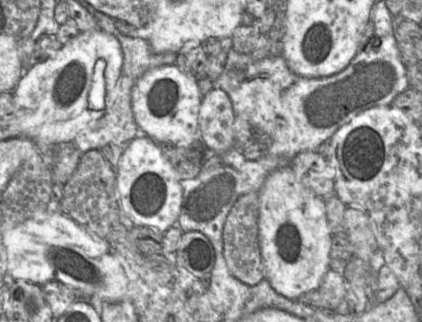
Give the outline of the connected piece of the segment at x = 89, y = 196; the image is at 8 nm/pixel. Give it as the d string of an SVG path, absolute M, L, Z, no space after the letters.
M100 149L83 153L76 170L64 186L59 211L96 236L106 239L120 222L116 177L116 171Z

